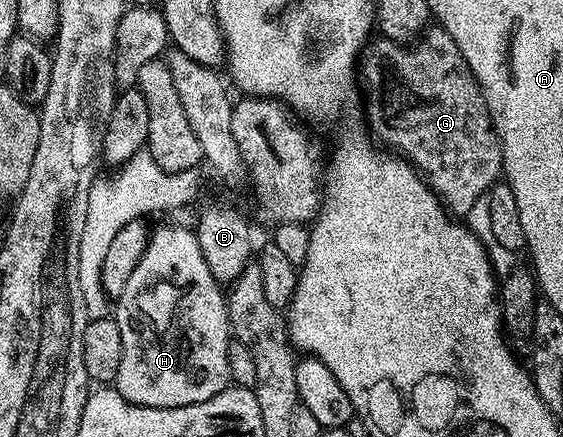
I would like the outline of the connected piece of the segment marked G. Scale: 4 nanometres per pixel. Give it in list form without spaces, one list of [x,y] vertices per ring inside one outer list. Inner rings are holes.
[[[442,27],[428,28],[411,44],[380,36],[372,40],[362,54],[361,77],[375,84],[375,97],[367,101],[367,113],[371,116],[370,132],[375,132],[384,141],[384,146],[406,157],[422,173],[452,214],[467,214],[469,207],[473,207],[473,203],[477,203],[477,199],[481,199],[500,180],[503,148],[495,124],[491,122],[491,112],[487,110],[479,81],[461,55],[457,43],[453,43]]]

